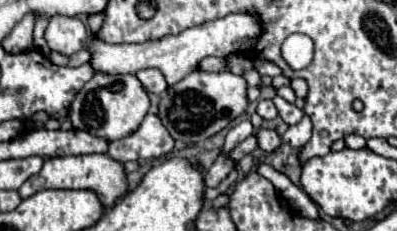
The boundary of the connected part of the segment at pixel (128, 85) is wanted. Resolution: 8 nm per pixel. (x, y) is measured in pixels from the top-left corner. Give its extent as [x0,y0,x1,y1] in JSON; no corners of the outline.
[70,74,150,140]

